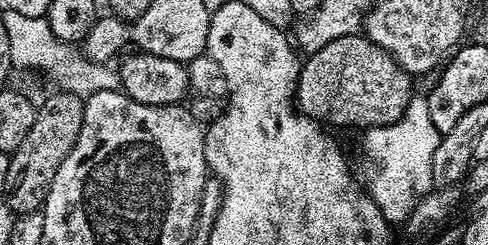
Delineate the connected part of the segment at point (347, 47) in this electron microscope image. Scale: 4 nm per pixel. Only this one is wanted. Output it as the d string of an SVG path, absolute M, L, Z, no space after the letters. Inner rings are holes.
M363 34L334 38L334 42L326 42L322 50L311 53L307 59L300 66L294 103L299 115L309 116L321 126L333 124L336 128L360 127L360 130L367 130L393 124L402 118L406 106L414 98L410 73L389 52L382 50L382 46Z

